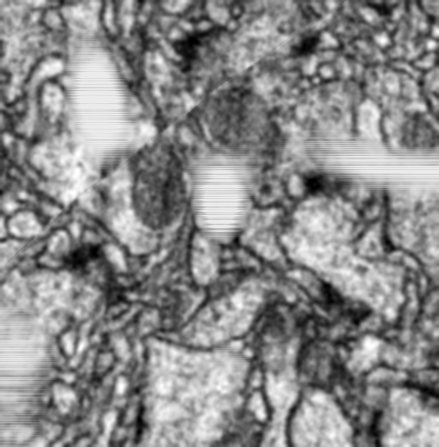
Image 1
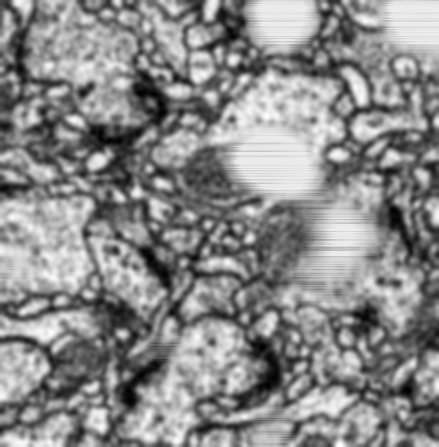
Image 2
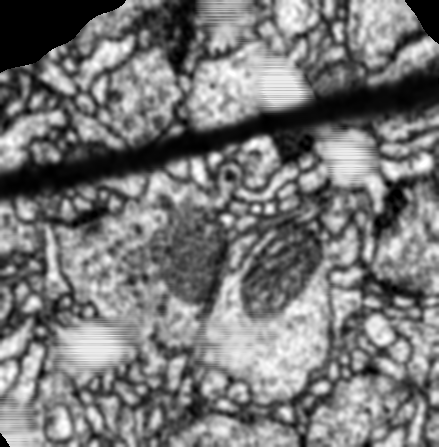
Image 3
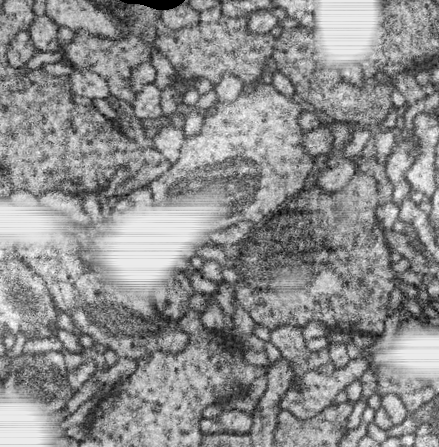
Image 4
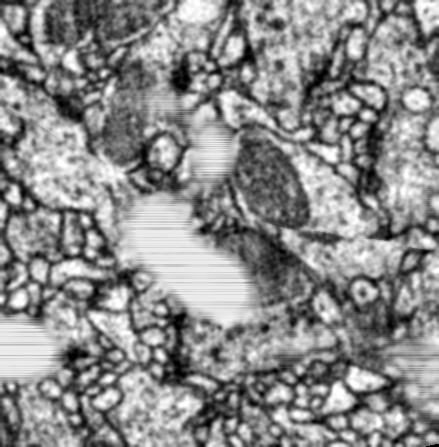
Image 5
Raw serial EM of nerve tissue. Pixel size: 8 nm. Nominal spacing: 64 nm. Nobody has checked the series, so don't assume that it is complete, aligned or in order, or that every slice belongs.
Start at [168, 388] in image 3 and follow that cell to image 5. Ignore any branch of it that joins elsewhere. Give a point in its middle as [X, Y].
[328, 311]

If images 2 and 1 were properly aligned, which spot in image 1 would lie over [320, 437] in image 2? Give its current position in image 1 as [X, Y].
[404, 127]

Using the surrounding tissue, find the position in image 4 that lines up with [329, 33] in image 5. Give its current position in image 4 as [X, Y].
[73, 114]

